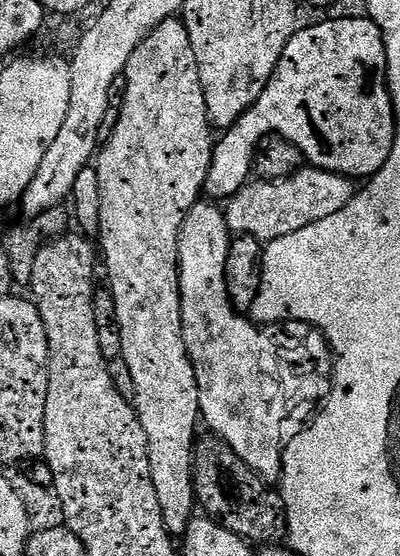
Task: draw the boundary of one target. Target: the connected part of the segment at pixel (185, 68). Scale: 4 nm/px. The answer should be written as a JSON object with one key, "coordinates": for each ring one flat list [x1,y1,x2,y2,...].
{"coordinates":[[179,16,170,17,158,23,138,43,134,55,126,63,123,74,126,79,126,91,124,92,124,102,122,111,118,115,118,123,110,135,108,141,103,142,98,156,95,158,94,167,98,171,98,192,102,198,102,215,100,216,100,235,98,238,98,249,102,254,102,265,108,268,108,285,112,288,112,305,114,315,118,319,118,327,122,335,122,351,120,357,130,367,130,376,134,379,134,395,130,398,135,406,138,419,142,423,142,431,146,431,146,447,150,455,150,479,154,482,154,495,158,499,158,507,162,509,162,523,166,531,172,534,173,538,183,538,186,527,192,522,194,514,198,509,196,500,196,484,192,474,192,455,196,448,198,432,196,424,201,424,200,404,198,403,198,379,194,375,194,367,190,355,186,351,186,343,182,335,182,303,180,302,180,256,178,255,178,243,180,242,180,228,196,202,201,200,205,192,204,183,208,175,213,172,211,167,211,155,214,152,214,137,212,141,213,126,208,119,206,111,206,95,202,95,202,79,198,75,198,59,194,59,194,47,190,47,190,35,186,31,183,20]]}

